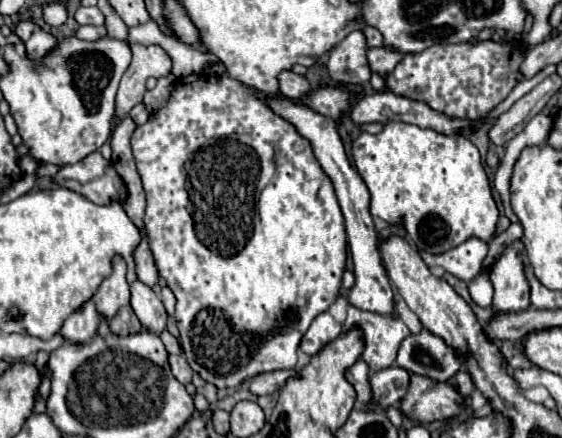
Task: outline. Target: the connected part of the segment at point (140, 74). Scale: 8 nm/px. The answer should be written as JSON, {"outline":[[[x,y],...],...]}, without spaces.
{"outline":[[[131,44],[131,66],[123,74],[119,92],[117,92],[117,116],[125,118],[129,110],[143,100],[145,80],[149,76],[161,78],[171,72],[171,58],[161,46],[143,46]]]}

